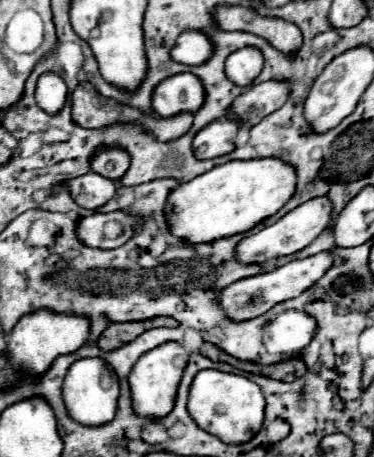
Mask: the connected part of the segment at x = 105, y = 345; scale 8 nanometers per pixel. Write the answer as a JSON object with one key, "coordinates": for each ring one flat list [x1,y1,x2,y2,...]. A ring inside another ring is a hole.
{"coordinates":[[151,318,151,320,141,320,141,322,117,322,117,324,111,324,99,336,99,348,103,352,119,348,119,346,123,346,127,342,133,342,145,330,165,326,165,322,173,322,173,320,171,318]]}

